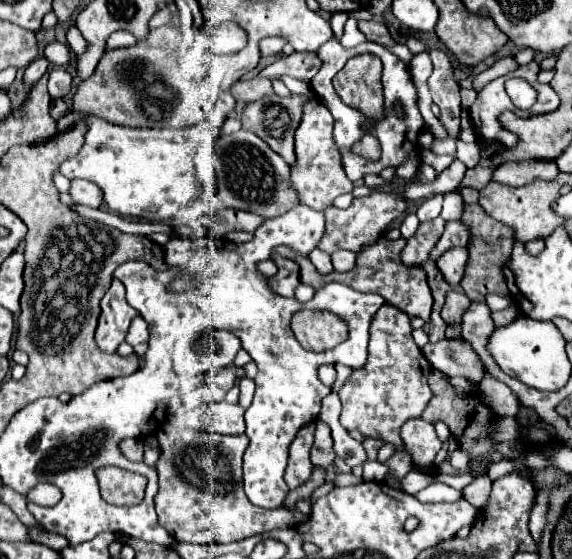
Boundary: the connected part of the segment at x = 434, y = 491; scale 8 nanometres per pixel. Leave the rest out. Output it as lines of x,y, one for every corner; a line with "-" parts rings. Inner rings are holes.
432,483
414,495
421,502
452,502
452,498
461,498
461,492
444,483

